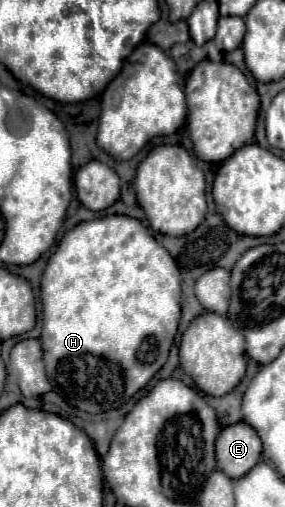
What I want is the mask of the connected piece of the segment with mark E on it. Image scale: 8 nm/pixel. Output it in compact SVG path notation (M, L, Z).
M246 422L222 428L216 442L216 462L228 478L244 476L260 460L260 452L262 442Z

